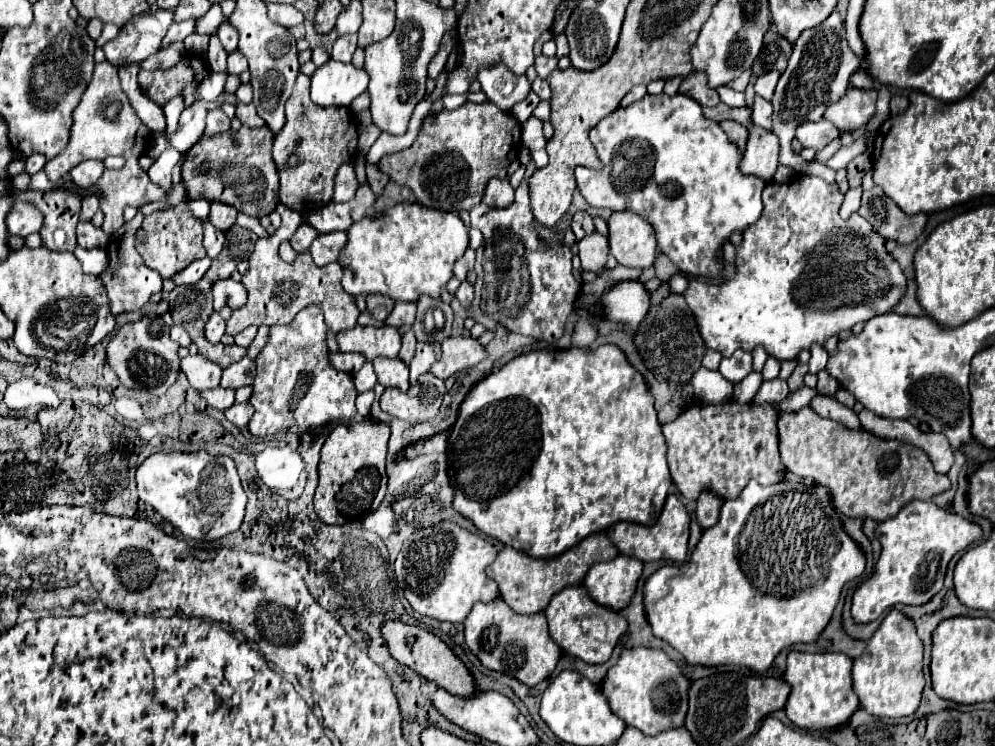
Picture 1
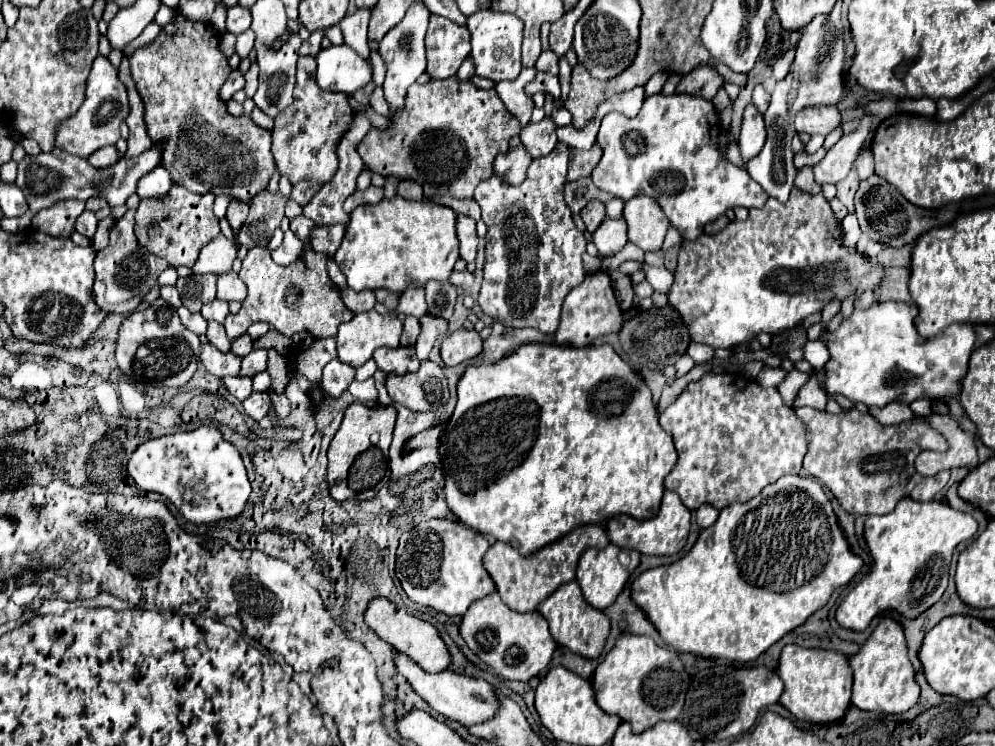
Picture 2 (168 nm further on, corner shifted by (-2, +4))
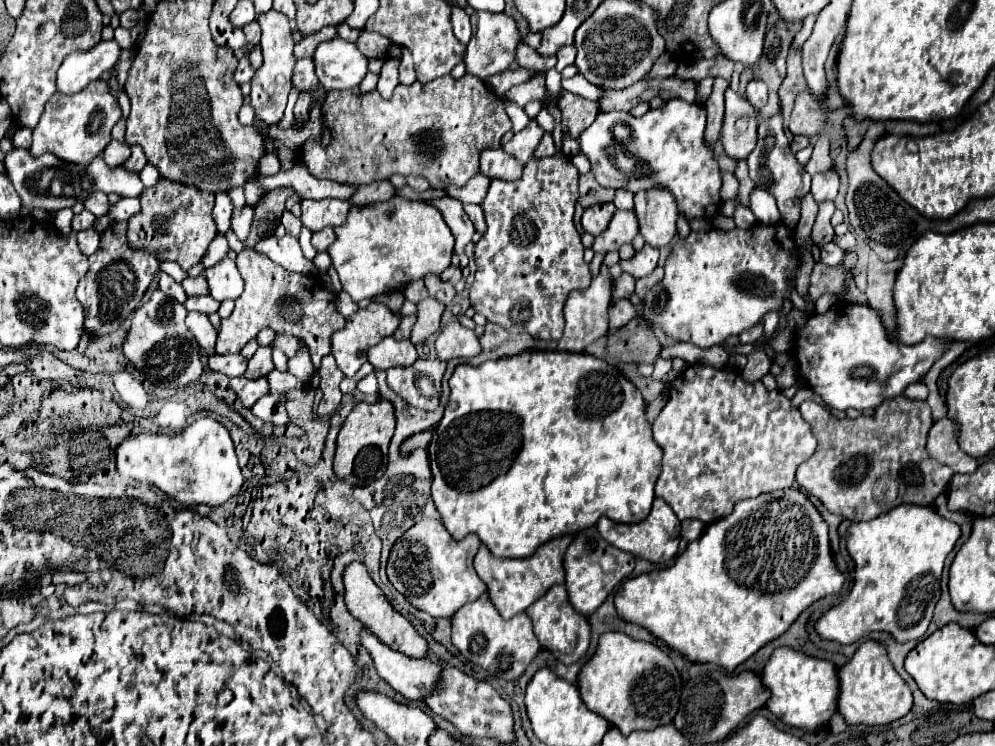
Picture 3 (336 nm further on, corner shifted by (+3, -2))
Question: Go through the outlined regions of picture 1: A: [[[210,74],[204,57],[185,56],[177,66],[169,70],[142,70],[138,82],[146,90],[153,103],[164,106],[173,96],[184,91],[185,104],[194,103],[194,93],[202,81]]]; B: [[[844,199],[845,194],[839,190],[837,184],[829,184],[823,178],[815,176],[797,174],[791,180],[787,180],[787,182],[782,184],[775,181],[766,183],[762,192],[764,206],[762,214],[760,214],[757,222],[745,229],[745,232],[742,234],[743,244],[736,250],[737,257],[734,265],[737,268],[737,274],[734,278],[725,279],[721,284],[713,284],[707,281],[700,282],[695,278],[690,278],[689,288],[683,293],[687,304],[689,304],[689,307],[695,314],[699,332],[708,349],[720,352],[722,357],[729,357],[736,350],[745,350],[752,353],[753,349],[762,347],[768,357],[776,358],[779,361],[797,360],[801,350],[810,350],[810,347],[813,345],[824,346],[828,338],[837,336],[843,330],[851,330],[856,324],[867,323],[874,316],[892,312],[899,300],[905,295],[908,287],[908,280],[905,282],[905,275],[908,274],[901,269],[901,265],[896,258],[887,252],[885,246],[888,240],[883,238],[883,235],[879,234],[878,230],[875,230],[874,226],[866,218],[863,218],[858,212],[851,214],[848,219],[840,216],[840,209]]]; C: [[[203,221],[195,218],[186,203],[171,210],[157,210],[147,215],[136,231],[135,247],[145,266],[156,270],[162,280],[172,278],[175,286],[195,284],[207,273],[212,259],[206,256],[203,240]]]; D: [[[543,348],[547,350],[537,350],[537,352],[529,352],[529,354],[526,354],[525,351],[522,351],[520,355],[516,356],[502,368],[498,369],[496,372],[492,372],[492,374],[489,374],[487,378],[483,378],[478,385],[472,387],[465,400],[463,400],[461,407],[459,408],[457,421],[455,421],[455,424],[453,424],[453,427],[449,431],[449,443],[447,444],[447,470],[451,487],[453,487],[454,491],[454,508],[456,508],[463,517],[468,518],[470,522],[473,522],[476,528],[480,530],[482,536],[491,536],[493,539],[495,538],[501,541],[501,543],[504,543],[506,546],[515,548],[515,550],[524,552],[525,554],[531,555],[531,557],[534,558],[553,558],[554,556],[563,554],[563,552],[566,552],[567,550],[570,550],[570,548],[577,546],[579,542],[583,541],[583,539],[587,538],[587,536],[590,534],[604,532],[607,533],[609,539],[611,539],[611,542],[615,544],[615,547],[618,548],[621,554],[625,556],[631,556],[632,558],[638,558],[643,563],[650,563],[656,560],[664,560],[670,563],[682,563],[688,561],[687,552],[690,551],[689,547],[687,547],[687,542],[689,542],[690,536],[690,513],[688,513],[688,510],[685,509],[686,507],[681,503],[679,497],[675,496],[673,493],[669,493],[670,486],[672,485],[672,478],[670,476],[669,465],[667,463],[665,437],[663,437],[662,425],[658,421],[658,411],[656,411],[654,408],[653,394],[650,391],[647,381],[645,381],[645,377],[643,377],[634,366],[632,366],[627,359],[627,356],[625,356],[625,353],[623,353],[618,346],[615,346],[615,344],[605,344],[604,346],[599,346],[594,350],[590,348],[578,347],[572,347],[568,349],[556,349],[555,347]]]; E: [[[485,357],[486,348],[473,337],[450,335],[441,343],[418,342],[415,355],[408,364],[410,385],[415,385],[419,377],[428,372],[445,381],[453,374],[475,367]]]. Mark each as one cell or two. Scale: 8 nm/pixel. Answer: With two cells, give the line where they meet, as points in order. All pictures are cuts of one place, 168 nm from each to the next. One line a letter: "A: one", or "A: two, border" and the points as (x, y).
A: one
B: one
C: two, border (205, 254), (203, 257), (191, 261), (172, 278)
D: two, border (669, 493), (664, 500), (660, 513), (650, 525), (622, 520), (616, 521), (605, 532)
E: two, border (440, 343), (441, 355), (430, 368), (430, 371)

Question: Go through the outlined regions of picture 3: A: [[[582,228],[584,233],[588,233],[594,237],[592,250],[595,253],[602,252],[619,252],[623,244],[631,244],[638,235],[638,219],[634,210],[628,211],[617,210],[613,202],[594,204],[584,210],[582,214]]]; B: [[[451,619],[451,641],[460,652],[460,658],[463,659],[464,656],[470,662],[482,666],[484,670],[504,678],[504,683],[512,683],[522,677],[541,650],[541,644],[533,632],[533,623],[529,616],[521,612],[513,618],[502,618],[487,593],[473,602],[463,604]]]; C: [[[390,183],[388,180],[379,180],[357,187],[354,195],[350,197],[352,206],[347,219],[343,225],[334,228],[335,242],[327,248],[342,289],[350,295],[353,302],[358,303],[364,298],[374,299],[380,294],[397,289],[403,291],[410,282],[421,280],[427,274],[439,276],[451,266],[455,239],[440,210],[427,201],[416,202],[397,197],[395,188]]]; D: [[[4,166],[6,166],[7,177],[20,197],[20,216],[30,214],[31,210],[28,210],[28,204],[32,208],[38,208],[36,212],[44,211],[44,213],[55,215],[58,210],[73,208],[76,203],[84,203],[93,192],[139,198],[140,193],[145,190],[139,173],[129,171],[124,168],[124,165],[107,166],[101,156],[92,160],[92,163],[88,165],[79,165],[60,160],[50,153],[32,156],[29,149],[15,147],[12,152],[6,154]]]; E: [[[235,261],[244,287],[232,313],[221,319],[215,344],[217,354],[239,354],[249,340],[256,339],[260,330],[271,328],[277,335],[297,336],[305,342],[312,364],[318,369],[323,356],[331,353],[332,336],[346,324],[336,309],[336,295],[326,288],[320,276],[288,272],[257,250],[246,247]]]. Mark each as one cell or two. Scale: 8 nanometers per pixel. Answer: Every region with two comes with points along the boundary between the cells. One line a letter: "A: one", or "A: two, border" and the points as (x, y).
A: two, border (615, 210), (605, 228), (594, 237)
B: one
C: two, border (394, 195), (385, 201), (364, 207), (352, 205)
D: one
E: one

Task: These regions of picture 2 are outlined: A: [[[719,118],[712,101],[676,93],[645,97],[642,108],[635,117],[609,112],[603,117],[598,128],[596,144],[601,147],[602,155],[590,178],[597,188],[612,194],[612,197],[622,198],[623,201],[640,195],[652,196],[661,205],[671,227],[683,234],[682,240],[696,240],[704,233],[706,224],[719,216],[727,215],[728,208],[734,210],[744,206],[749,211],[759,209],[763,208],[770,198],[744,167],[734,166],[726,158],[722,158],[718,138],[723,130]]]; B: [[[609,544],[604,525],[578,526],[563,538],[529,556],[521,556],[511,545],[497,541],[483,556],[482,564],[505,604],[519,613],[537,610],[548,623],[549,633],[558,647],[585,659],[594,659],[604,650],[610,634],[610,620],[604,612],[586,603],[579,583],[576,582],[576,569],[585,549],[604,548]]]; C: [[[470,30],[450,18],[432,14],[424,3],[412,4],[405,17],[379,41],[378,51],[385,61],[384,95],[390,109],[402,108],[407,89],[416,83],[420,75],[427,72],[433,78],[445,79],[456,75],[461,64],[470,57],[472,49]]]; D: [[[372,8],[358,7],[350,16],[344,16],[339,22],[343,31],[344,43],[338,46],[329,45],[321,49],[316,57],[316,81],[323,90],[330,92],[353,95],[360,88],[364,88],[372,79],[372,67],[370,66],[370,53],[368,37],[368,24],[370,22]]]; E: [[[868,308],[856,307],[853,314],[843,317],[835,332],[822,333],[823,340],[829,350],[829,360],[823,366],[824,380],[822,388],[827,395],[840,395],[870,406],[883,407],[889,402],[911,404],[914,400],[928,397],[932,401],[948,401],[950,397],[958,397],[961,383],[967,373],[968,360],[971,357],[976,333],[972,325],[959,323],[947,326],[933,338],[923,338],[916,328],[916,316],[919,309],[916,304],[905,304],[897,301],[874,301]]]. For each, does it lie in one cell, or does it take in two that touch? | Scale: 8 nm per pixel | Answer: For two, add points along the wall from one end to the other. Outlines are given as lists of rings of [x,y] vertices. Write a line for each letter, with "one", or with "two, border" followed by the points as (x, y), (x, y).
A: one
B: two, border (575, 580), (572, 579), (567, 583), (559, 585), (536, 606), (537, 609)
C: two, border (431, 13), (424, 38), (426, 70)
D: two, border (343, 43), (352, 47), (368, 60)
E: one

